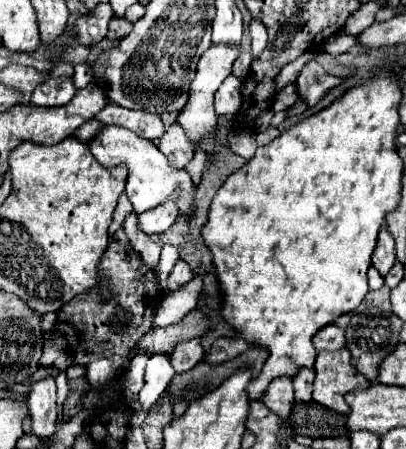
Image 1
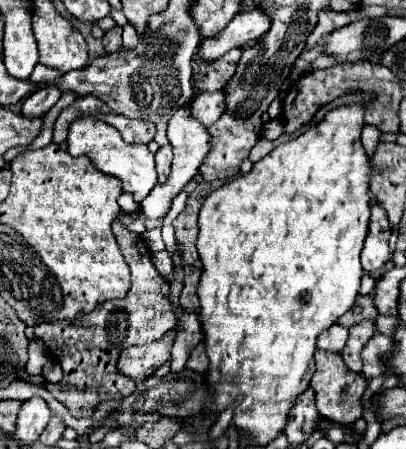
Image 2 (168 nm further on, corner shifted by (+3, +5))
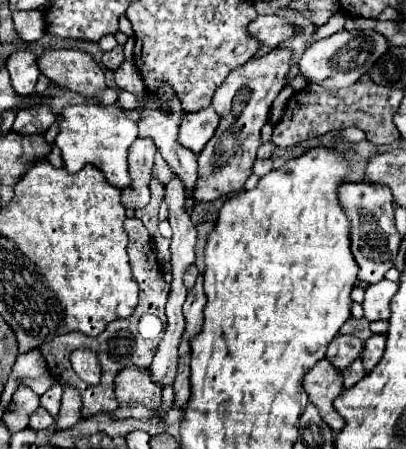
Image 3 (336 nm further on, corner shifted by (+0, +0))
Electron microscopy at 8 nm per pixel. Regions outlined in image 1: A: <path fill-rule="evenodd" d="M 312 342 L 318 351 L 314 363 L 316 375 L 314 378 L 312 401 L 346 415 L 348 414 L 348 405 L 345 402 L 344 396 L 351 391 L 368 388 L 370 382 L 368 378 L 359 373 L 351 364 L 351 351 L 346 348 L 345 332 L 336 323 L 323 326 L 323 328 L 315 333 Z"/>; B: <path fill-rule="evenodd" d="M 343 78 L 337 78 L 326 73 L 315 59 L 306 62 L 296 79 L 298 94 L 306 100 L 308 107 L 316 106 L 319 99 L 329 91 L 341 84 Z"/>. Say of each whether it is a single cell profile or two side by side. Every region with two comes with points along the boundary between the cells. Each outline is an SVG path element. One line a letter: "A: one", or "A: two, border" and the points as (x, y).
A: two, border (345, 347), (331, 350), (318, 352)
B: one

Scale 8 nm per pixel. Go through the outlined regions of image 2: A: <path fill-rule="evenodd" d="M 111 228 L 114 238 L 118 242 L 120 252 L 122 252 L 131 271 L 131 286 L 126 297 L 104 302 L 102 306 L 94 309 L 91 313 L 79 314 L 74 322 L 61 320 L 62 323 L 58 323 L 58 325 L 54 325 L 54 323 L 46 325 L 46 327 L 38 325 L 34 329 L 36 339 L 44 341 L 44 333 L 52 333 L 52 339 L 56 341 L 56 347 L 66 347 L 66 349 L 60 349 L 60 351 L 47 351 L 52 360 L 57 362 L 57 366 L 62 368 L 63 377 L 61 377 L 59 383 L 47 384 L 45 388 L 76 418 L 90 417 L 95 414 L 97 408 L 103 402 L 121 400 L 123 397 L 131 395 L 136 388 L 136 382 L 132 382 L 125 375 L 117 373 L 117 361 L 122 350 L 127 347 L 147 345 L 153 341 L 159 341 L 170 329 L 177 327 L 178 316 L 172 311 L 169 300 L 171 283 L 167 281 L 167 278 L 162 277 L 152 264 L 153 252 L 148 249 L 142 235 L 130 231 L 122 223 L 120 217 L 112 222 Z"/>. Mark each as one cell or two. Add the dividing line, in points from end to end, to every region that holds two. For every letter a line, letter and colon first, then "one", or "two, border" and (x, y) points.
A: one

